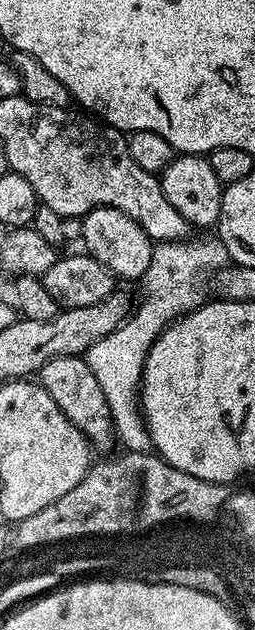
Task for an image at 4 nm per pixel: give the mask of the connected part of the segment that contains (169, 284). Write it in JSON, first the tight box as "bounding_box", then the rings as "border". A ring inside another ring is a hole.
{"bounding_box":[85,238,229,452],"border":[[[217,238],[211,240],[188,239],[186,242],[159,242],[153,247],[153,258],[149,270],[145,270],[141,281],[143,301],[128,316],[116,332],[101,338],[85,354],[89,370],[97,377],[105,402],[109,402],[111,424],[115,427],[114,439],[124,444],[128,452],[152,451],[151,435],[143,422],[141,407],[141,385],[143,367],[147,361],[153,342],[167,328],[172,320],[179,319],[188,310],[198,308],[199,295],[207,284],[207,275],[211,271],[228,267],[229,257],[225,246]]]}

